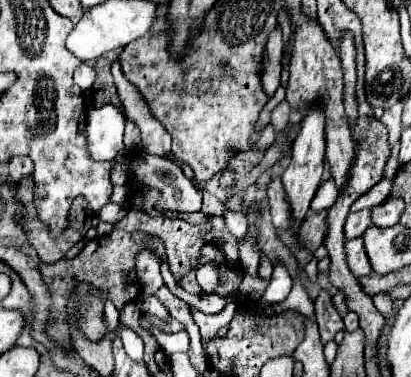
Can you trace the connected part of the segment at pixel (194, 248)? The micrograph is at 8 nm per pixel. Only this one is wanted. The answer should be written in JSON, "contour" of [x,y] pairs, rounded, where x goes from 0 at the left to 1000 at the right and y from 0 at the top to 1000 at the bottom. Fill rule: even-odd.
{"contour":[[[328,549],[314,554],[314,565],[290,586],[280,592],[280,607],[299,607],[309,618],[328,618],[328,613],[343,613],[343,618],[367,618],[367,623],[382,623],[397,650],[401,650],[401,666],[406,666],[406,698],[411,698],[411,714],[421,724],[426,740],[440,740],[455,719],[465,719],[474,703],[479,703],[479,687],[484,687],[484,660],[494,655],[494,618],[509,607],[513,597],[509,592],[494,592],[484,602],[474,597],[460,597],[455,586],[440,586],[440,581],[411,581],[411,576],[363,576],[358,565],[348,560],[328,560]]]}

